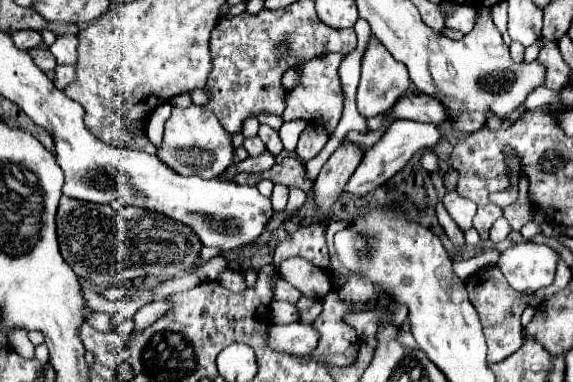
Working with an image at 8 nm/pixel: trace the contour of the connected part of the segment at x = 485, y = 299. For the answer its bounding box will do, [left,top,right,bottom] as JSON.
[466,268,526,362]

